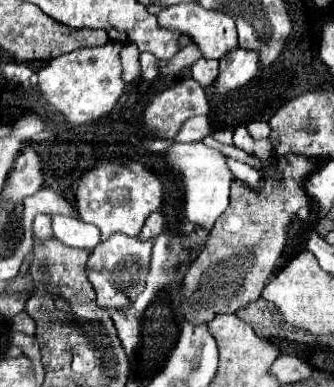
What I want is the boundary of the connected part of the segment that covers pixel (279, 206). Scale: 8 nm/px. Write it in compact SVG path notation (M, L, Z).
M275 155L273 169L283 175L283 179L275 179L271 173L261 173L261 181L257 187L249 187L241 181L231 183L231 203L225 213L215 221L207 243L203 245L197 259L191 263L189 271L185 273L183 281L183 299L181 299L181 315L185 315L193 323L209 323L213 317L221 313L235 313L237 309L245 307L251 301L261 297L261 291L269 277L273 275L287 241L287 227L295 213L301 207L311 207L309 195L303 189L307 175L313 173L313 165L317 159L309 159L305 155Z

